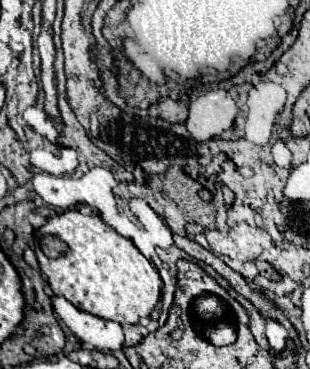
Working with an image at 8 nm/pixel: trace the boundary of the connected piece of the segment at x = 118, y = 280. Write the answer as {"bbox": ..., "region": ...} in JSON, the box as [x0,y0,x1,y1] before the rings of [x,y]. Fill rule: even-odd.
{"bbox":[36,210,162,324],"region":[[[66,210],[48,218],[38,234],[54,234],[68,244],[68,252],[60,258],[48,258],[38,246],[36,256],[42,274],[48,278],[56,296],[64,296],[76,308],[94,316],[114,320],[118,324],[138,324],[148,318],[160,300],[162,278],[152,262],[132,244],[120,236],[98,214],[82,214],[80,210]]]}

